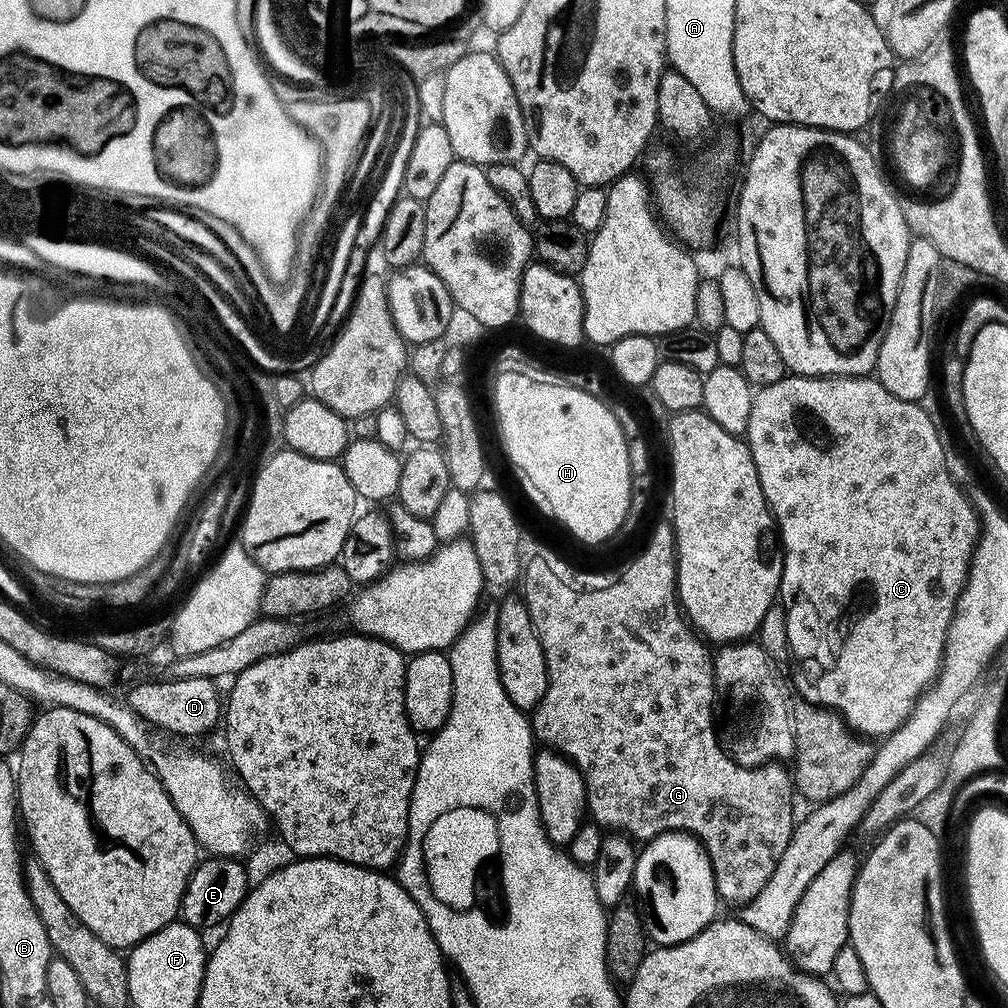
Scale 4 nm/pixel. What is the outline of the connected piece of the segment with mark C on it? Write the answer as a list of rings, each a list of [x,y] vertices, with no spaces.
[[[785,374],[785,376],[783,376],[783,377],[782,377],[782,379],[780,379],[780,380],[779,380],[779,381],[778,381],[778,382],[774,382],[774,386],[766,386],[766,387],[765,387],[765,388],[762,388],[762,389],[759,389],[759,391],[757,391],[757,392],[756,392],[756,393],[755,393],[755,395],[753,395],[753,397],[752,397],[752,409],[751,409],[751,410],[750,410],[750,422],[749,422],[749,423],[748,423],[748,430],[747,430],[747,433],[746,433],[746,443],[747,443],[747,445],[748,445],[748,449],[749,449],[749,450],[750,450],[750,454],[751,454],[751,455],[752,455],[752,457],[753,457],[753,458],[754,458],[754,466],[755,466],[755,467],[756,467],[756,469],[757,469],[757,470],[758,470],[758,482],[759,482],[759,483],[760,483],[760,485],[761,485],[761,486],[762,486],[762,494],[763,494],[763,495],[764,495],[764,497],[765,497],[765,498],[766,498],[766,502],[767,502],[767,503],[768,503],[768,508],[769,508],[769,510],[770,510],[770,511],[771,511],[771,512],[772,512],[772,519],[773,519],[773,521],[774,521],[774,524],[775,524],[775,527],[776,527],[776,528],[777,528],[777,529],[778,529],[778,544],[779,544],[779,547],[780,547],[780,548],[781,548],[781,549],[782,549],[782,551],[783,551],[783,554],[784,554],[784,565],[783,565],[783,566],[782,566],[782,578],[781,578],[781,579],[780,579],[780,591],[779,591],[779,593],[778,593],[778,600],[779,600],[779,603],[780,603],[780,604],[781,604],[781,605],[782,605],[782,604],[783,604],[783,603],[784,603],[784,636],[785,636],[785,638],[786,638],[786,639],[788,639],[788,648],[789,648],[789,650],[790,650],[790,651],[792,651],[792,656],[793,656],[793,658],[794,658],[794,659],[796,659],[796,661],[794,661],[794,662],[793,662],[793,664],[792,664],[792,680],[793,680],[793,682],[794,682],[794,683],[796,683],[796,688],[797,688],[797,690],[798,690],[798,691],[800,691],[800,692],[797,692],[797,693],[798,693],[798,696],[799,696],[799,699],[802,699],[802,700],[807,700],[807,701],[808,701],[808,702],[810,702],[810,703],[812,703],[812,704],[819,704],[819,705],[820,705],[820,706],[822,706],[822,707],[824,707],[824,708],[829,708],[829,709],[831,709],[831,710],[832,710],[832,711],[834,711],[834,712],[836,712],[836,713],[839,713],[839,716],[840,716],[840,717],[841,717],[841,719],[843,719],[843,720],[844,720],[844,722],[845,722],[845,724],[847,724],[847,725],[848,725],[848,727],[849,727],[849,728],[850,728],[850,729],[851,729],[851,730],[852,730],[852,732],[854,732],[854,733],[857,733],[857,734],[859,734],[859,735],[860,735],[860,736],[862,736],[862,737],[867,737],[867,738],[885,738],[885,737],[888,737],[888,735],[890,735],[890,733],[891,733],[891,732],[892,732],[892,731],[896,731],[896,730],[898,730],[898,728],[899,728],[899,727],[900,727],[900,726],[902,726],[902,724],[903,724],[903,723],[904,723],[904,722],[906,722],[906,720],[907,720],[907,718],[908,718],[908,716],[909,716],[909,714],[910,714],[910,713],[911,713],[911,712],[912,712],[912,708],[913,708],[913,707],[915,707],[915,705],[916,705],[916,703],[917,703],[917,702],[918,702],[918,700],[919,700],[919,698],[920,698],[920,696],[921,696],[921,695],[923,695],[923,693],[924,693],[924,692],[925,692],[925,691],[927,691],[927,689],[928,689],[928,688],[929,688],[929,687],[931,687],[931,685],[932,685],[932,683],[933,683],[933,680],[935,680],[935,679],[936,679],[936,677],[937,677],[937,676],[938,676],[938,675],[939,675],[939,673],[940,673],[940,667],[941,667],[941,664],[942,664],[942,662],[943,662],[943,660],[944,660],[944,645],[945,645],[945,644],[946,644],[946,642],[947,642],[947,630],[948,630],[948,627],[949,627],[949,626],[950,626],[950,625],[951,625],[951,620],[952,620],[952,616],[953,616],[953,615],[954,615],[954,614],[955,614],[955,608],[956,608],[956,600],[957,600],[957,599],[958,599],[958,598],[959,598],[959,596],[960,596],[960,592],[961,592],[961,591],[962,591],[962,590],[963,590],[963,588],[964,588],[964,581],[965,581],[965,580],[966,580],[966,578],[967,578],[967,576],[968,576],[968,567],[969,567],[969,564],[970,564],[970,562],[971,562],[971,558],[972,558],[972,552],[973,552],[973,551],[974,551],[974,550],[975,550],[975,548],[976,548],[976,544],[977,544],[977,540],[978,540],[978,539],[979,539],[979,537],[980,537],[980,534],[981,534],[981,522],[980,522],[980,517],[979,517],[979,516],[977,516],[977,515],[976,515],[976,510],[975,510],[975,506],[973,506],[973,505],[972,505],[972,504],[971,504],[971,503],[970,503],[970,502],[969,502],[969,501],[968,501],[968,498],[967,498],[967,496],[966,496],[966,494],[965,494],[965,493],[964,493],[964,492],[963,492],[963,490],[962,490],[962,489],[960,489],[960,488],[959,488],[959,487],[958,487],[958,485],[956,485],[956,483],[955,483],[955,482],[954,482],[954,478],[952,478],[952,477],[951,477],[951,473],[950,473],[950,472],[949,472],[949,471],[948,471],[948,470],[946,470],[946,461],[945,461],[945,455],[944,455],[944,453],[943,453],[943,448],[944,448],[944,446],[945,446],[945,445],[946,445],[946,444],[945,444],[945,441],[944,441],[944,440],[943,440],[943,439],[942,439],[942,440],[940,440],[940,432],[939,432],[939,430],[938,430],[938,429],[936,429],[936,424],[935,424],[935,422],[934,422],[934,421],[932,421],[932,416],[931,416],[931,414],[930,414],[930,413],[928,413],[928,412],[927,412],[927,410],[926,410],[926,409],[924,409],[924,408],[920,408],[920,407],[924,407],[924,406],[921,406],[921,405],[920,405],[920,404],[919,404],[919,403],[917,403],[917,401],[914,401],[914,400],[903,400],[903,399],[902,399],[902,398],[898,398],[898,397],[897,397],[897,396],[895,396],[895,395],[894,395],[894,394],[890,394],[890,390],[886,390],[886,386],[882,386],[882,385],[881,385],[881,384],[880,384],[880,381],[879,381],[879,380],[877,380],[877,379],[875,379],[875,378],[873,378],[873,377],[872,377],[872,376],[871,376],[871,375],[867,375],[867,376],[797,376],[797,375],[795,375],[795,374]]]

